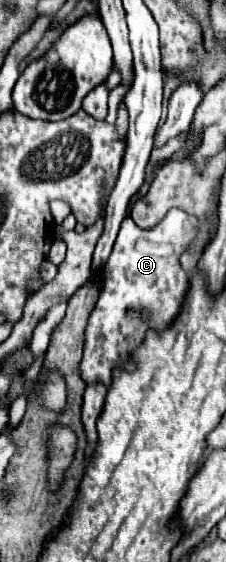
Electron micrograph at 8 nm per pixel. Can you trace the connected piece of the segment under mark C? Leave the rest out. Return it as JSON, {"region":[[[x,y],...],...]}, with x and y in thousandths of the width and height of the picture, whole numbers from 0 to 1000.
{"region":[[[761,372],[717,397],[699,397],[673,407],[619,407],[575,386],[540,393],[522,425],[504,432],[496,454],[460,475],[460,496],[442,528],[425,536],[425,546],[389,568],[381,582],[381,603],[372,603],[372,635],[354,646],[354,667],[381,685],[398,681],[451,681],[469,689],[496,685],[504,657],[593,660],[593,625],[637,610],[637,600],[655,589],[717,593],[726,582],[752,582],[752,575],[788,564],[805,539],[832,525],[832,496],[841,489],[796,472],[796,454],[858,432],[876,422],[876,390],[858,383],[832,383],[796,372]]]}

